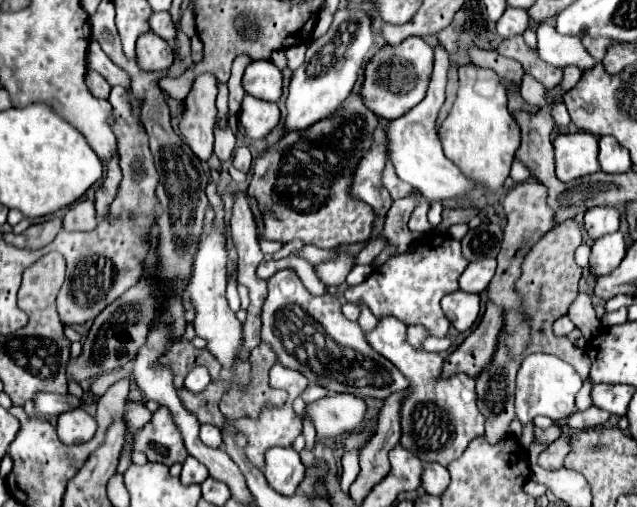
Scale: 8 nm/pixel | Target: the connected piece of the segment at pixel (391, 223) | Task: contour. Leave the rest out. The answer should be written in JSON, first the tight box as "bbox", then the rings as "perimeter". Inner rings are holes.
{"bbox":[382,189,422,254],"perimeter":[[[414,189],[414,194],[408,196],[408,198],[394,200],[392,208],[390,208],[388,214],[386,214],[386,222],[384,222],[382,236],[384,236],[386,240],[390,240],[390,242],[396,244],[398,254],[412,250],[414,240],[422,236],[420,233],[414,234],[408,230],[408,220],[410,220],[410,214],[412,214],[414,206],[418,204],[418,194],[420,194],[420,192]]]}

